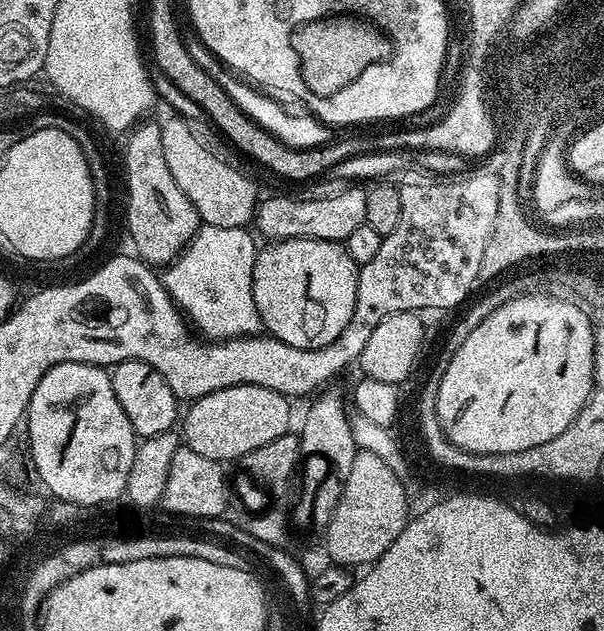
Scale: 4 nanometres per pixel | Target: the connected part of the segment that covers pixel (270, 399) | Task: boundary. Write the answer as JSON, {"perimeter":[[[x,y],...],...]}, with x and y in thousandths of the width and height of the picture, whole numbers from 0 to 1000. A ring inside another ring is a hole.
{"perimeter":[[[384,610],[377,616],[364,616],[358,623],[344,623],[338,629],[320,634],[315,645],[306,647],[298,664],[298,696],[318,718],[331,718],[331,724],[351,724],[351,731],[374,737],[379,727],[397,731],[417,712],[430,712],[430,705],[444,705],[457,699],[457,693],[475,688],[480,677],[480,639],[475,628],[457,623],[457,616],[437,616],[437,610]]]}

